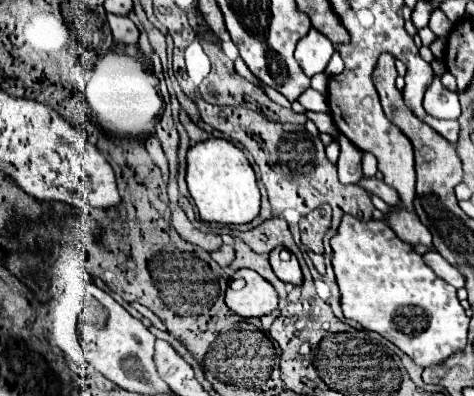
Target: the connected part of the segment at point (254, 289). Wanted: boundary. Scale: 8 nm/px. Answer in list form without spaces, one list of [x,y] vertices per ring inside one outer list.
[[[238,270],[234,278],[242,278],[246,284],[242,290],[228,288],[226,306],[238,316],[264,316],[278,308],[278,294],[260,274],[254,270]]]

